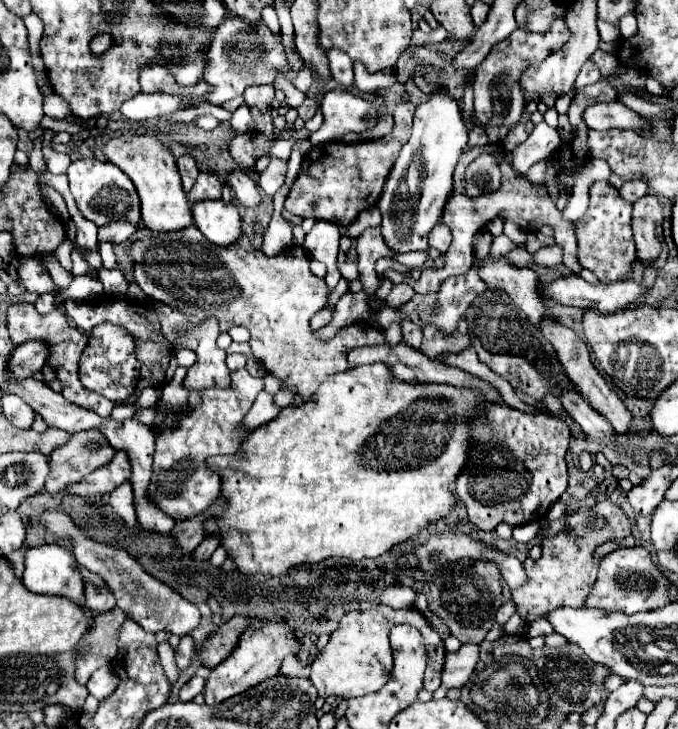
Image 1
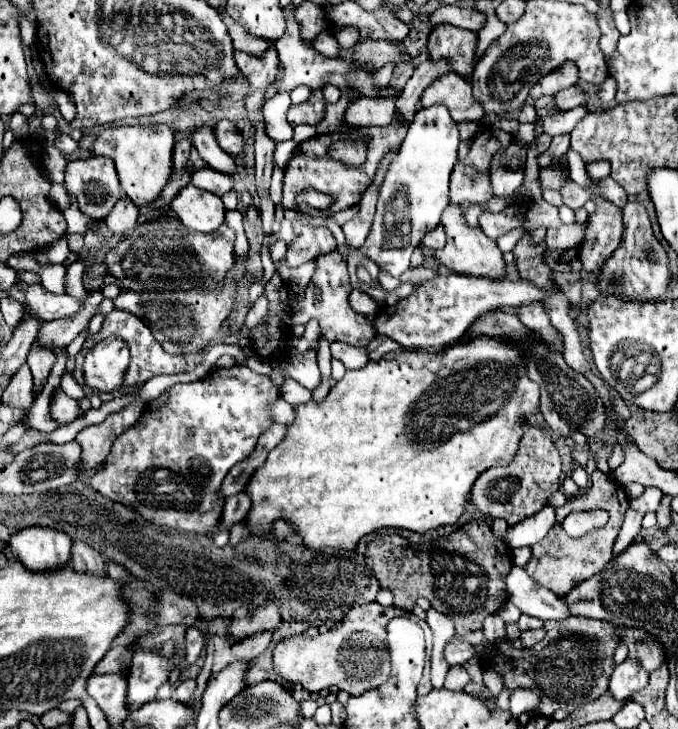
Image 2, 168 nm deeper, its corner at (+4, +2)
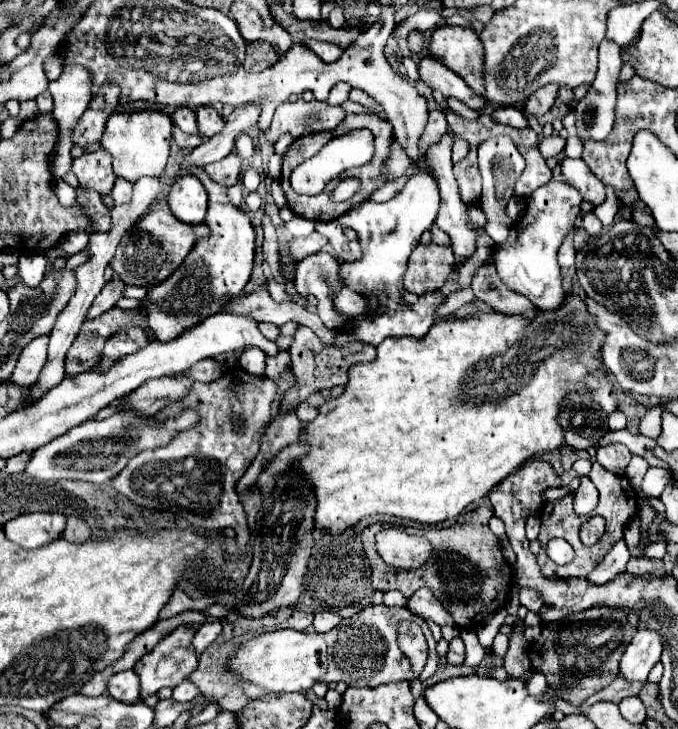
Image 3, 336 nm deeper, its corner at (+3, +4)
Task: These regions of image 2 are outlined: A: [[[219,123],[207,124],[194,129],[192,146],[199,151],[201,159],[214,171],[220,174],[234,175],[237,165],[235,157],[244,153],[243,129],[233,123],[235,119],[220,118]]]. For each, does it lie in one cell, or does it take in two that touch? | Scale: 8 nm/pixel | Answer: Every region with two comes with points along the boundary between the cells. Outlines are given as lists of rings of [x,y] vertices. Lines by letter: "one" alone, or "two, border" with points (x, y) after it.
A: two, border (213, 124), (216, 142), (228, 154), (234, 157)

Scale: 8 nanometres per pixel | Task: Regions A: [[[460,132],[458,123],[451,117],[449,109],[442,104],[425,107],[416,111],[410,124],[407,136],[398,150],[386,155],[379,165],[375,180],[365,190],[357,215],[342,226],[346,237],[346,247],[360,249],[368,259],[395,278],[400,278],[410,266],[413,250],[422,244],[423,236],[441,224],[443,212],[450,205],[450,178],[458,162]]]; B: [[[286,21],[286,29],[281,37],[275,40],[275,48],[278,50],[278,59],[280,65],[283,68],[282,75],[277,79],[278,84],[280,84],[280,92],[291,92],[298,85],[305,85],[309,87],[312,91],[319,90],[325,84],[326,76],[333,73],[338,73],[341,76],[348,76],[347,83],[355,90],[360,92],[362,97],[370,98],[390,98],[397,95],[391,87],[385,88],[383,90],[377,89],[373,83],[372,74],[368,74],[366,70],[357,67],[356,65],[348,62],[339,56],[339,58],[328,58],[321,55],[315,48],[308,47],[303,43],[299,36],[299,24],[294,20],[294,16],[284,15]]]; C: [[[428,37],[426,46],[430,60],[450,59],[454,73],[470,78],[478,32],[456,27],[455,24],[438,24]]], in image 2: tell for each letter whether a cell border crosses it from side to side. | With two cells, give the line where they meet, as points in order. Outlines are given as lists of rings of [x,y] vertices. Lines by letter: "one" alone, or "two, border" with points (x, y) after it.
A: two, border (397, 151), (387, 165), (382, 181), (379, 184), (370, 230), (360, 248)
B: one
C: one

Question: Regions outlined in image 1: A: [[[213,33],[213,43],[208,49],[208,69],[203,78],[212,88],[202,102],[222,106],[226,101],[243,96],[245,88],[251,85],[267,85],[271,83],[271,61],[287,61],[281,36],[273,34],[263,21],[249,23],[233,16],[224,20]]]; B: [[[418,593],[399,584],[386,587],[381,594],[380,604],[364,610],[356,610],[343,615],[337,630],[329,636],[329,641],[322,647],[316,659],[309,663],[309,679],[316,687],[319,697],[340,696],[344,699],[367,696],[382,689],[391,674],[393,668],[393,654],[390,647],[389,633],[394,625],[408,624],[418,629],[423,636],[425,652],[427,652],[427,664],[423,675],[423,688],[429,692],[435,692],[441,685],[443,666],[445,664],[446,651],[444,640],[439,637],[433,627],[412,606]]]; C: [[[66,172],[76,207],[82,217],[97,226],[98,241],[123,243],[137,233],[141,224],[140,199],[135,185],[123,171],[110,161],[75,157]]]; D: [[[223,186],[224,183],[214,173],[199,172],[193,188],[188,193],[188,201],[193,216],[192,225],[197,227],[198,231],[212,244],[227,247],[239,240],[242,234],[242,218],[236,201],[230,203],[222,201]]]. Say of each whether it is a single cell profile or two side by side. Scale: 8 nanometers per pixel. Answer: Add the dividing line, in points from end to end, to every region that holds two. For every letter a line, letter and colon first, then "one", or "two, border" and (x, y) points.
A: one
B: two, border (380, 604), (387, 604), (396, 609), (412, 606)
C: two, border (138, 225), (130, 220), (119, 218), (110, 220), (98, 228)
D: two, border (221, 199), (205, 199), (190, 204)

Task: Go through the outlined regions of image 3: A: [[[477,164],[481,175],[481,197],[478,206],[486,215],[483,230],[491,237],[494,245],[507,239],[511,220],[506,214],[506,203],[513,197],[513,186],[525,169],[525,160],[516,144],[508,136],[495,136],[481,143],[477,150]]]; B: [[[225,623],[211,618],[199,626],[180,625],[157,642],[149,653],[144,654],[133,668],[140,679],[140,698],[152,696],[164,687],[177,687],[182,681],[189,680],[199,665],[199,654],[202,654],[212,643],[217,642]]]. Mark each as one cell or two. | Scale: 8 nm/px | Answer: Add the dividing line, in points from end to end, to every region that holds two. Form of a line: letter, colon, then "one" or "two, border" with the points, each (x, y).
A: one
B: two, border (197, 627), (192, 643), (198, 654)

